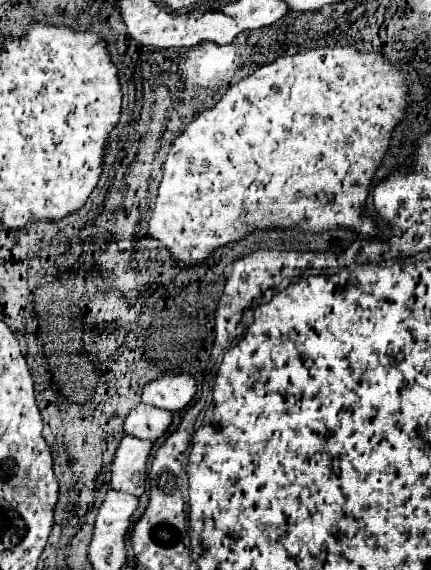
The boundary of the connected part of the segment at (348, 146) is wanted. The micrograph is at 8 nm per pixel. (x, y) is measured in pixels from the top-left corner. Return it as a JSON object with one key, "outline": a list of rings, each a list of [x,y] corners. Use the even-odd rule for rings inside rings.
{"outline":[[[324,47],[324,49],[308,49],[308,51],[296,53],[292,57],[280,57],[270,65],[260,67],[250,77],[232,85],[226,91],[226,95],[212,109],[200,113],[198,119],[188,123],[188,127],[182,131],[182,135],[178,135],[178,139],[174,141],[174,145],[168,153],[168,159],[164,163],[164,177],[158,187],[158,197],[156,197],[154,213],[150,219],[148,235],[158,239],[164,247],[168,247],[176,261],[182,261],[186,265],[204,261],[206,255],[212,253],[214,249],[218,249],[220,245],[238,241],[254,229],[294,227],[296,231],[310,229],[312,233],[318,233],[318,231],[326,231],[326,229],[334,229],[334,227],[350,227],[364,235],[376,235],[376,227],[374,227],[372,219],[360,217],[360,213],[362,213],[364,199],[368,197],[368,187],[374,177],[374,171],[380,167],[384,151],[388,149],[390,131],[400,123],[406,105],[408,105],[408,87],[406,87],[402,75],[376,53],[364,53],[364,51],[356,51],[352,47],[340,47],[340,49]]]}

